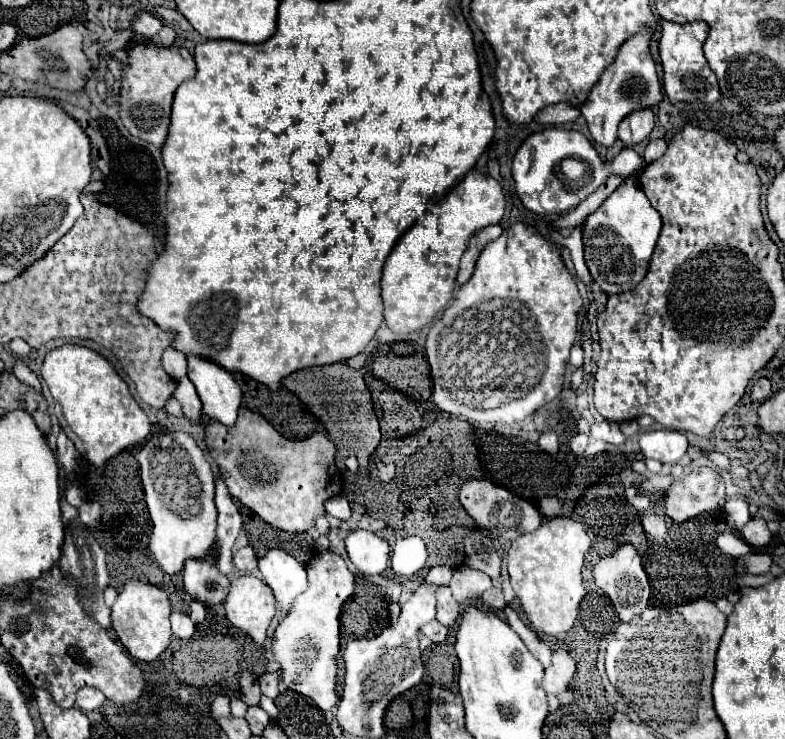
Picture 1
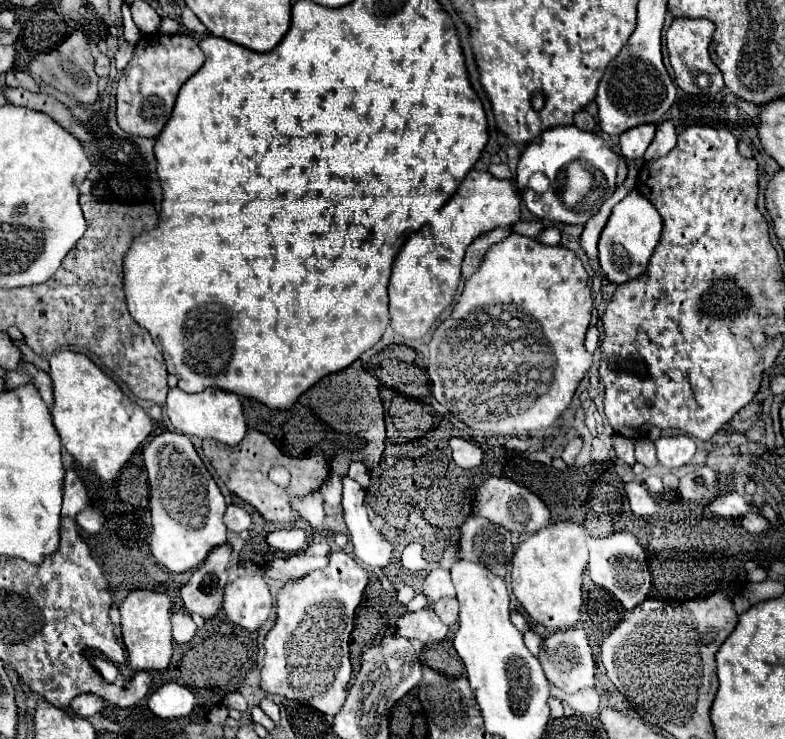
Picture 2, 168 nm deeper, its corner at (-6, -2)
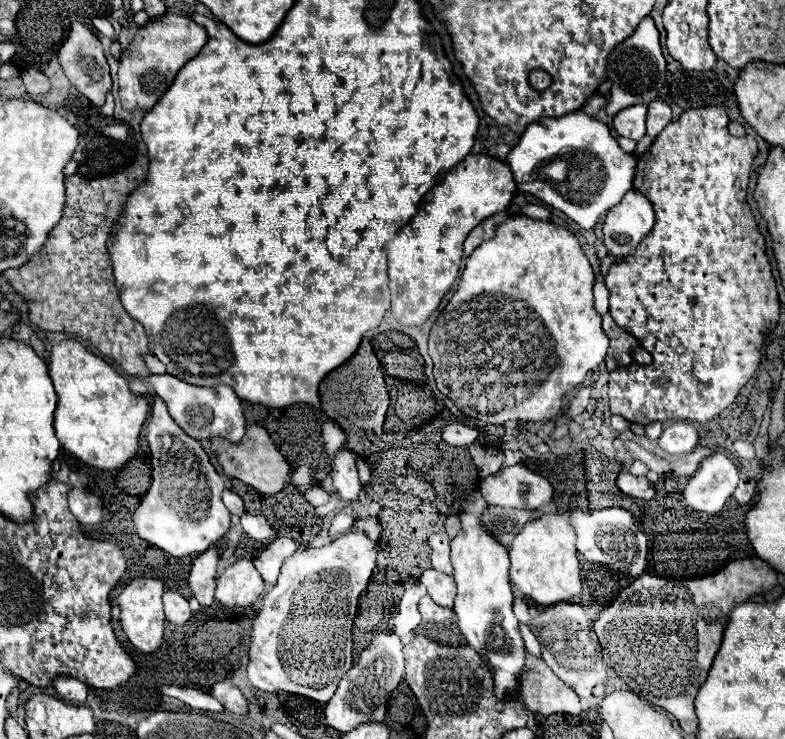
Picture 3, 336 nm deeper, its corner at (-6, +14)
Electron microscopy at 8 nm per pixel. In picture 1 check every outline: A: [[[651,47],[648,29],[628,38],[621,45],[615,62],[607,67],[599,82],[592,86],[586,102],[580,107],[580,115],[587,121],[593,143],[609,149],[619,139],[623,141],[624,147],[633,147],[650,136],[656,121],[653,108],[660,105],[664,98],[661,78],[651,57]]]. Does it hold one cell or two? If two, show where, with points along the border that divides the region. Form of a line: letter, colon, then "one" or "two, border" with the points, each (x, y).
A: two, border (652, 109), (647, 106), (630, 112), (617, 126), (618, 138)

